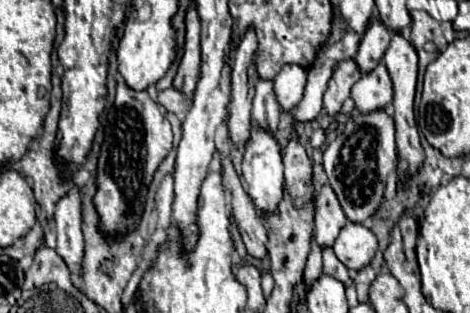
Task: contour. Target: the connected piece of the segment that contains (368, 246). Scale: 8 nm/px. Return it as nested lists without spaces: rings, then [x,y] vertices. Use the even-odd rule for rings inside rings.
[[[346,222],[346,226],[340,230],[336,242],[334,242],[334,254],[338,260],[352,270],[360,270],[366,264],[370,264],[372,256],[378,250],[376,236],[370,228],[356,222]]]

